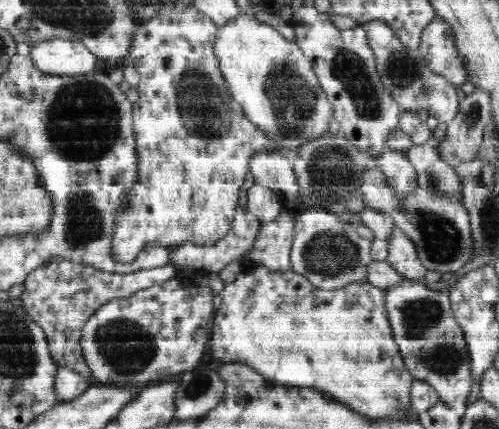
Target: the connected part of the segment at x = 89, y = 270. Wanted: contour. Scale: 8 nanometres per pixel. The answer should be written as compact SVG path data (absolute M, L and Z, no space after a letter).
M53 259L29 272L24 291L18 299L24 312L43 329L56 366L68 367L89 380L93 378L81 349L81 334L90 316L110 300L132 296L142 288L171 280L176 275L175 267L170 264L129 274L115 274L68 259Z

